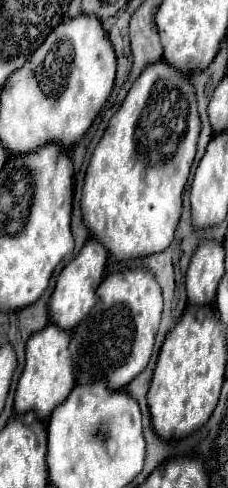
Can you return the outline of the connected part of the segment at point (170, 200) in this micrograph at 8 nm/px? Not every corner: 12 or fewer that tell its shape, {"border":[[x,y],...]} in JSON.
{"border":[[146,66],[92,152],[84,224],[116,260],[174,240],[194,86]]}

